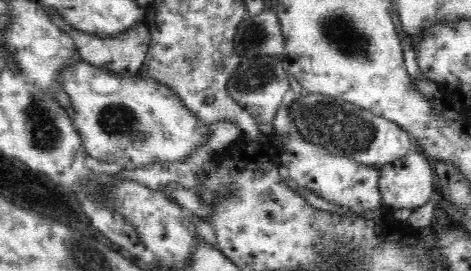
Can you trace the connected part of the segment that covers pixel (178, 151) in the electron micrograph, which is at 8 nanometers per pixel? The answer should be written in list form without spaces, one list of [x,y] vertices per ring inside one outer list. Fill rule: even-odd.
[[[80,57],[72,66],[66,66],[66,70],[62,70],[59,81],[70,97],[71,108],[75,112],[73,122],[81,135],[85,150],[100,162],[116,164],[122,169],[142,169],[152,165],[152,162],[169,162],[172,165],[186,160],[208,140],[210,127],[198,119],[168,85],[152,77],[138,74],[124,76],[122,73],[101,70],[87,64]]]

